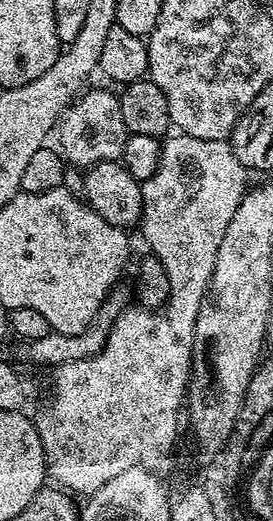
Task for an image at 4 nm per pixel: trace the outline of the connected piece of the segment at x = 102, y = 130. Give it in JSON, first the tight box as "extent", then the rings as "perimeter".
{"extent":[59,89,127,167],"perimeter":[[[91,89],[82,92],[59,121],[59,152],[70,166],[88,167],[98,165],[101,161],[121,161],[125,150],[127,130],[121,114],[120,96],[105,89]]]}

